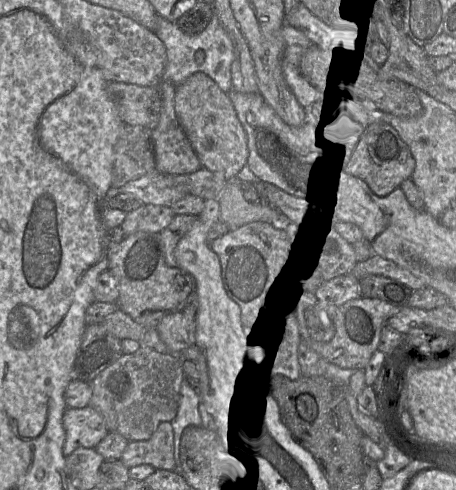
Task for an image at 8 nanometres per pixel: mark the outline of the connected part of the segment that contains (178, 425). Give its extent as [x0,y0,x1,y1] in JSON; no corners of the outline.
[170,374,202,471]

